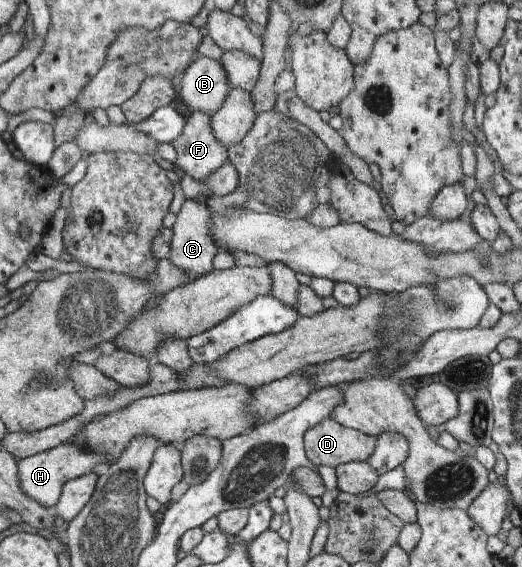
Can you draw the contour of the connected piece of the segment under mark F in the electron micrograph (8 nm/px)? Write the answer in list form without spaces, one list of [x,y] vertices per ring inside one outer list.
[[[192,110],[182,132],[171,142],[178,156],[177,171],[198,182],[204,182],[210,174],[228,165],[230,159],[228,149],[220,144],[212,130],[211,118],[208,112]]]

